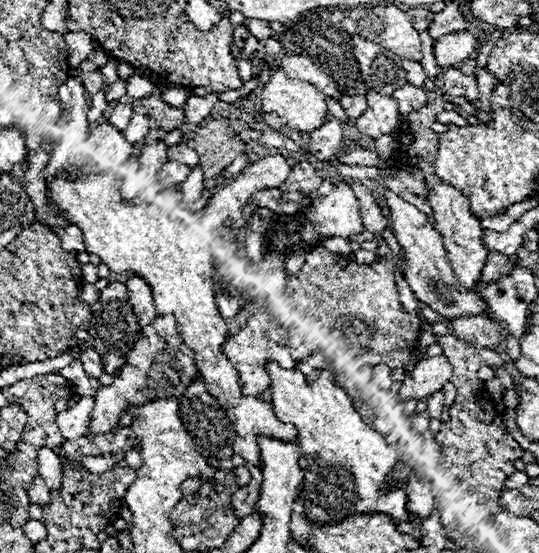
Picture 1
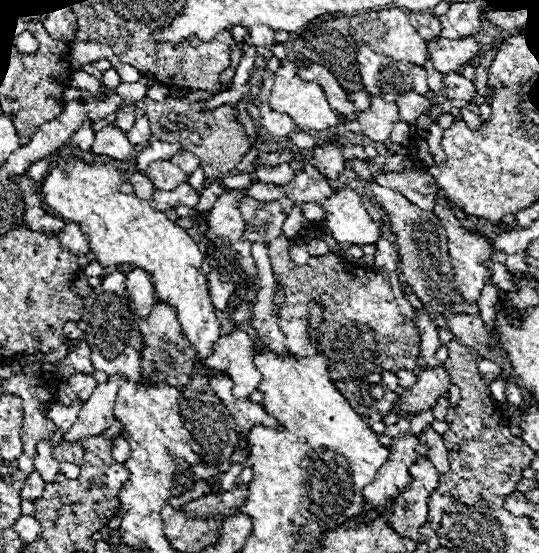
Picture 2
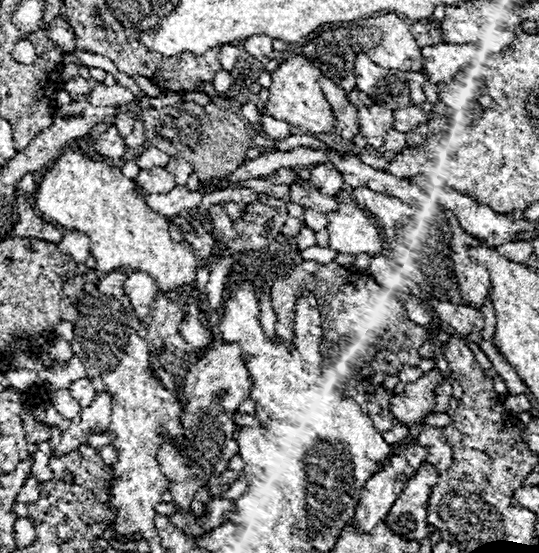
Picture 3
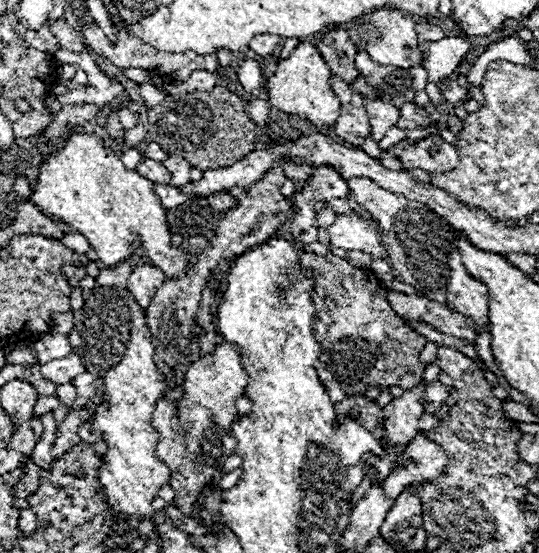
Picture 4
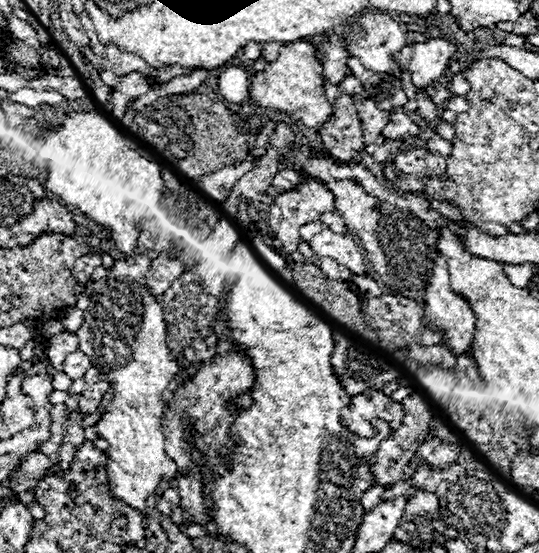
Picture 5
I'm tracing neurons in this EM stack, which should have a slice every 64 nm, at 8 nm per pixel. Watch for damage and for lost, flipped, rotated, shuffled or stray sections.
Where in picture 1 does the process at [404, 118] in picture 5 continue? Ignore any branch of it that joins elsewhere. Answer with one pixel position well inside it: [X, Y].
[410, 98]

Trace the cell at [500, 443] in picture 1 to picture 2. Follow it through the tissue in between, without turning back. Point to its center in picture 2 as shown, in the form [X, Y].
[486, 461]

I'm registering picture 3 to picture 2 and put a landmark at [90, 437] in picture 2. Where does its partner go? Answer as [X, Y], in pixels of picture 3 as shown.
[87, 443]

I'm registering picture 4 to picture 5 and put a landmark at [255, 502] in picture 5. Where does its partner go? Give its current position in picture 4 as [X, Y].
[244, 504]

